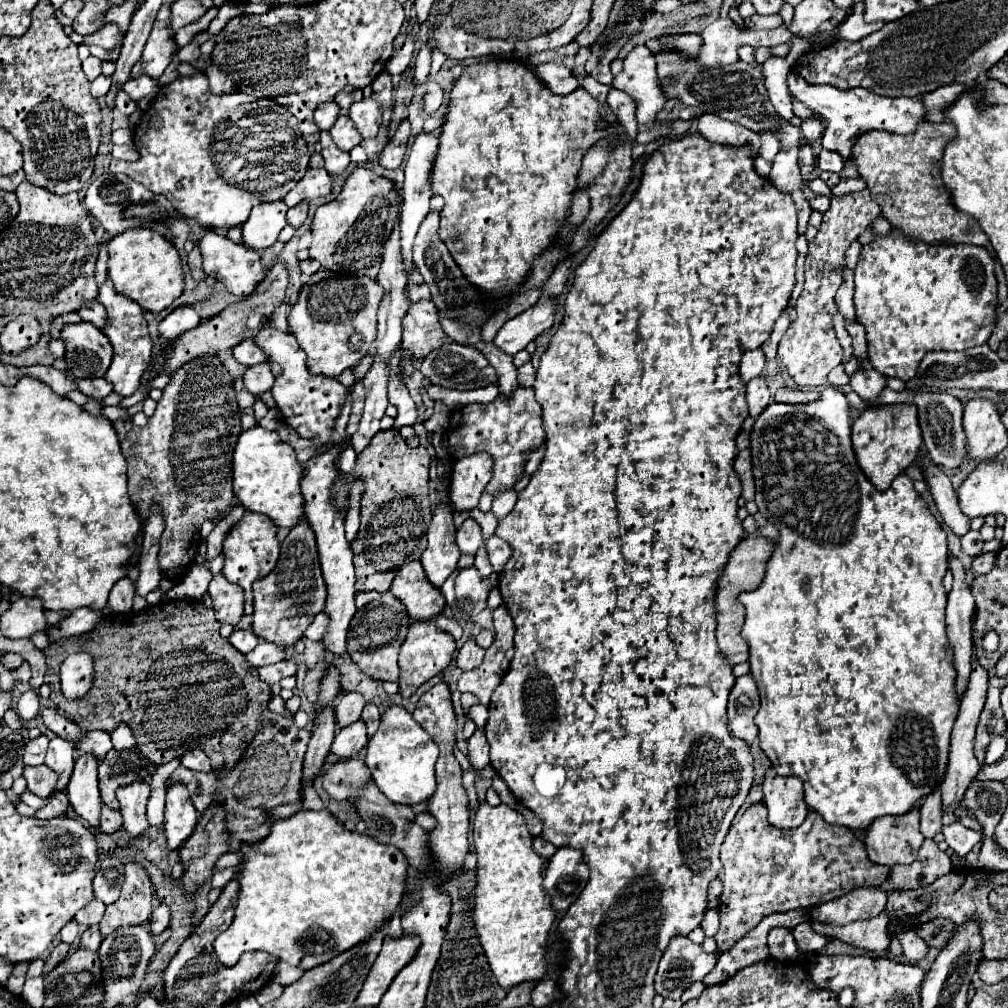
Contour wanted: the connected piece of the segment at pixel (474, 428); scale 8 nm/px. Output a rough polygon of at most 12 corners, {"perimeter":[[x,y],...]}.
{"perimeter":[[532,388],[468,404],[446,430],[452,456],[488,452],[498,496],[544,444]]}

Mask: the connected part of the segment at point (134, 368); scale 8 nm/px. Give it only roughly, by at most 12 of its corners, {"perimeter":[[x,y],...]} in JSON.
{"perimeter":[[110,280],[98,300],[114,358],[104,378],[116,394],[140,388],[152,356],[142,308]]}

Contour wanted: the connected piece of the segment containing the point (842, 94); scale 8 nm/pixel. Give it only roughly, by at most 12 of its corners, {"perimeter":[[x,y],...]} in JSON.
{"perimeter":[[788,88],[828,120],[822,148],[844,162],[858,134],[912,134],[928,114],[922,98],[866,88]]}

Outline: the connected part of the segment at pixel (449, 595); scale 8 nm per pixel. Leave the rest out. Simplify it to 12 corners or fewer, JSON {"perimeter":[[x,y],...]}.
{"perimeter":[[460,568],[446,579],[440,591],[446,598],[446,604],[452,606],[455,602],[454,583]]}

